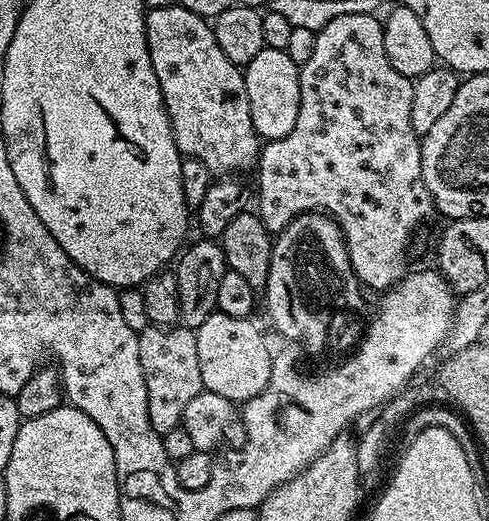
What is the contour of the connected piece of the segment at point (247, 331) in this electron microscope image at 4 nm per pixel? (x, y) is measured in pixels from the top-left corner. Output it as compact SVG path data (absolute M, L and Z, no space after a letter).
M215 310L208 321L194 331L203 388L228 397L228 401L236 405L247 403L253 395L260 394L270 376L272 351L266 348L266 339L254 322L253 318L228 317L223 311Z

